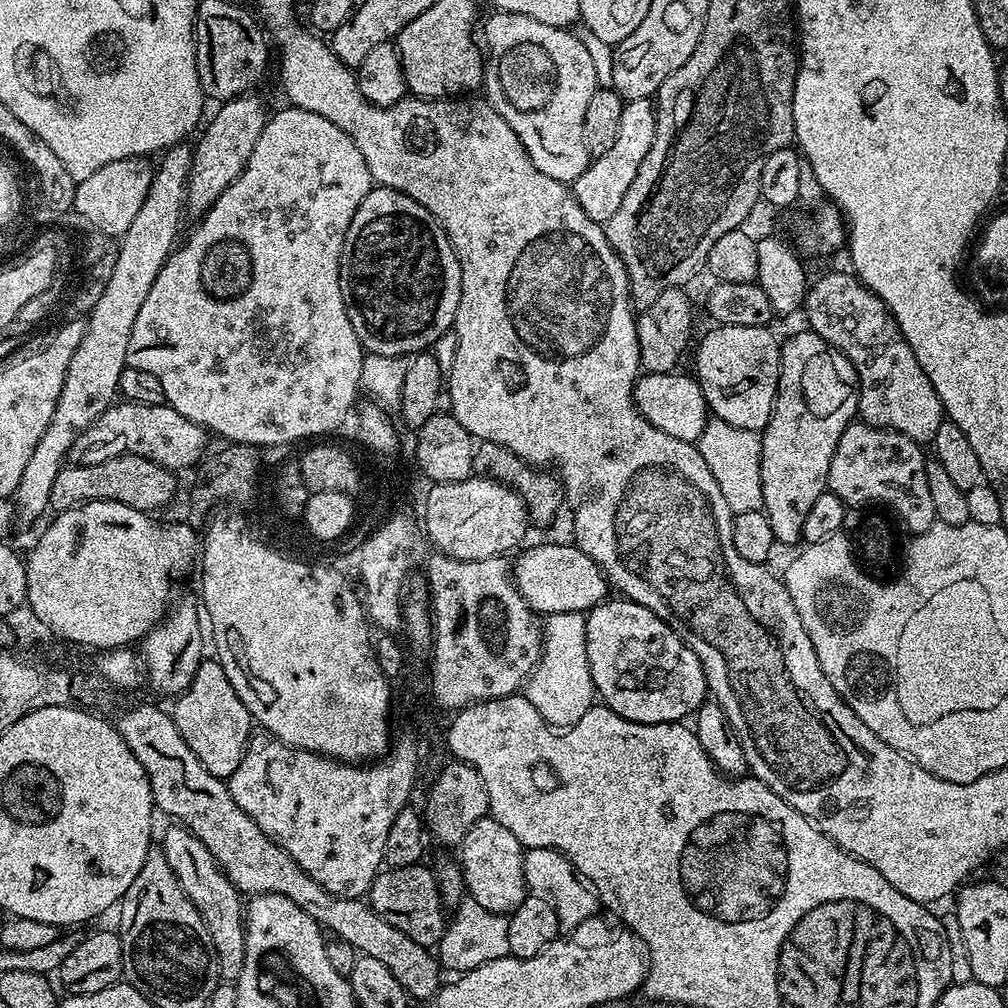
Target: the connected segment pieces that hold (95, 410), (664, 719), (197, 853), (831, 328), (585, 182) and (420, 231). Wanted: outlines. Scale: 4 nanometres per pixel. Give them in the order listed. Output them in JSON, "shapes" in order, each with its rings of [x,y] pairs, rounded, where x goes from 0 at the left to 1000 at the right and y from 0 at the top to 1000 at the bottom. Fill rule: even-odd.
{"shapes":[[[[180,141],[171,144],[158,156],[159,164],[154,164],[145,200],[141,200],[137,212],[133,212],[133,220],[129,220],[122,234],[118,235],[119,247],[113,250],[116,258],[113,272],[105,281],[105,288],[97,297],[97,302],[85,313],[83,334],[73,347],[73,355],[69,355],[69,363],[62,379],[62,391],[54,403],[50,423],[46,423],[46,431],[42,431],[38,442],[34,442],[34,450],[14,489],[15,515],[20,520],[32,520],[44,507],[49,507],[54,474],[58,474],[60,467],[65,463],[67,448],[77,431],[88,425],[116,396],[119,372],[127,364],[127,344],[129,331],[133,327],[133,315],[137,315],[137,308],[141,308],[141,300],[145,300],[145,292],[149,292],[153,276],[157,276],[176,241],[179,213],[185,210],[190,149],[189,142]]],[[[600,593],[584,603],[579,613],[581,653],[591,682],[591,690],[599,693],[596,694],[598,701],[634,718],[669,718],[686,711],[697,700],[704,687],[696,657],[692,657],[692,649],[688,649],[688,645],[685,645],[685,641],[681,641],[677,633],[673,633],[673,629],[669,629],[669,625],[657,617],[657,613],[641,605],[641,601],[622,593],[607,594]]],[[[167,820],[171,821],[164,823],[161,840],[169,855],[169,863],[173,863],[181,883],[185,883],[188,895],[192,895],[196,907],[202,912],[216,950],[219,973],[232,974],[240,966],[240,954],[244,950],[240,886],[226,874],[208,843],[204,843],[204,839],[200,839],[200,835],[196,835],[187,821]]],[[[844,269],[821,270],[805,279],[802,283],[802,294],[798,298],[796,313],[802,316],[801,324],[812,330],[819,339],[823,339],[847,363],[853,376],[853,407],[852,416],[859,421],[866,421],[869,425],[882,425],[884,429],[895,431],[899,435],[917,442],[928,438],[931,423],[938,410],[935,399],[931,395],[931,387],[919,375],[919,367],[911,359],[907,347],[903,345],[896,330],[893,329],[891,319],[886,315],[885,309],[863,287],[854,280],[852,274]]],[[[646,98],[624,99],[617,109],[617,118],[613,124],[613,138],[609,145],[601,149],[601,153],[590,156],[583,168],[565,186],[571,199],[585,212],[585,216],[594,222],[602,223],[603,217],[617,204],[617,196],[621,196],[621,188],[625,188],[625,181],[633,174],[633,165],[637,165],[637,157],[645,153],[645,145],[649,145],[651,136],[651,105]]],[[[371,185],[359,196],[359,204],[343,228],[337,253],[337,287],[347,323],[351,323],[362,350],[408,354],[428,346],[432,337],[451,322],[458,272],[452,250],[427,208],[395,188]]]]}

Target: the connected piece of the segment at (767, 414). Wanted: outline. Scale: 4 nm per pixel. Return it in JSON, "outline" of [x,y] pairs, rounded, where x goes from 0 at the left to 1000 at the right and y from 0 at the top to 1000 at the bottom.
{"outline":[[[716,321],[694,337],[690,347],[688,372],[709,416],[729,425],[757,430],[770,402],[774,374],[774,343],[765,324],[724,323]]]}

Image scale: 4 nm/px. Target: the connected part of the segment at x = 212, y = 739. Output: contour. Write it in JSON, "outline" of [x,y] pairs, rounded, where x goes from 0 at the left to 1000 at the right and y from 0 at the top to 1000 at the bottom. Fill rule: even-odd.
{"outline":[[[199,655],[188,681],[174,691],[172,698],[175,699],[169,702],[169,709],[177,728],[181,728],[181,736],[192,744],[192,752],[196,752],[208,768],[225,775],[232,764],[236,764],[243,746],[247,745],[246,729],[252,723],[252,715],[232,681],[228,681],[228,673],[224,673],[217,655]]]}

